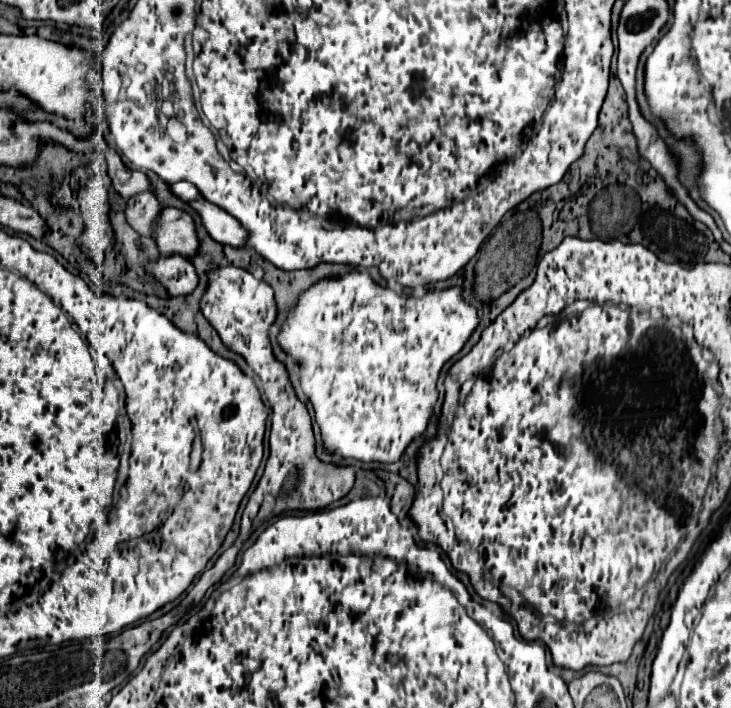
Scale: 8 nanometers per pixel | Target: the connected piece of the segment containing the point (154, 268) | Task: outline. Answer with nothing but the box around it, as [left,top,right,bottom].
[146,254,198,296]

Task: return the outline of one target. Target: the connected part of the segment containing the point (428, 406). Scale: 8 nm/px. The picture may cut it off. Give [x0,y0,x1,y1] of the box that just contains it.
[278,269,480,464]

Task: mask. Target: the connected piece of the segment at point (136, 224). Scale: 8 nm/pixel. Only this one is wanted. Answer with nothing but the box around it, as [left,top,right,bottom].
[124,192,160,236]

